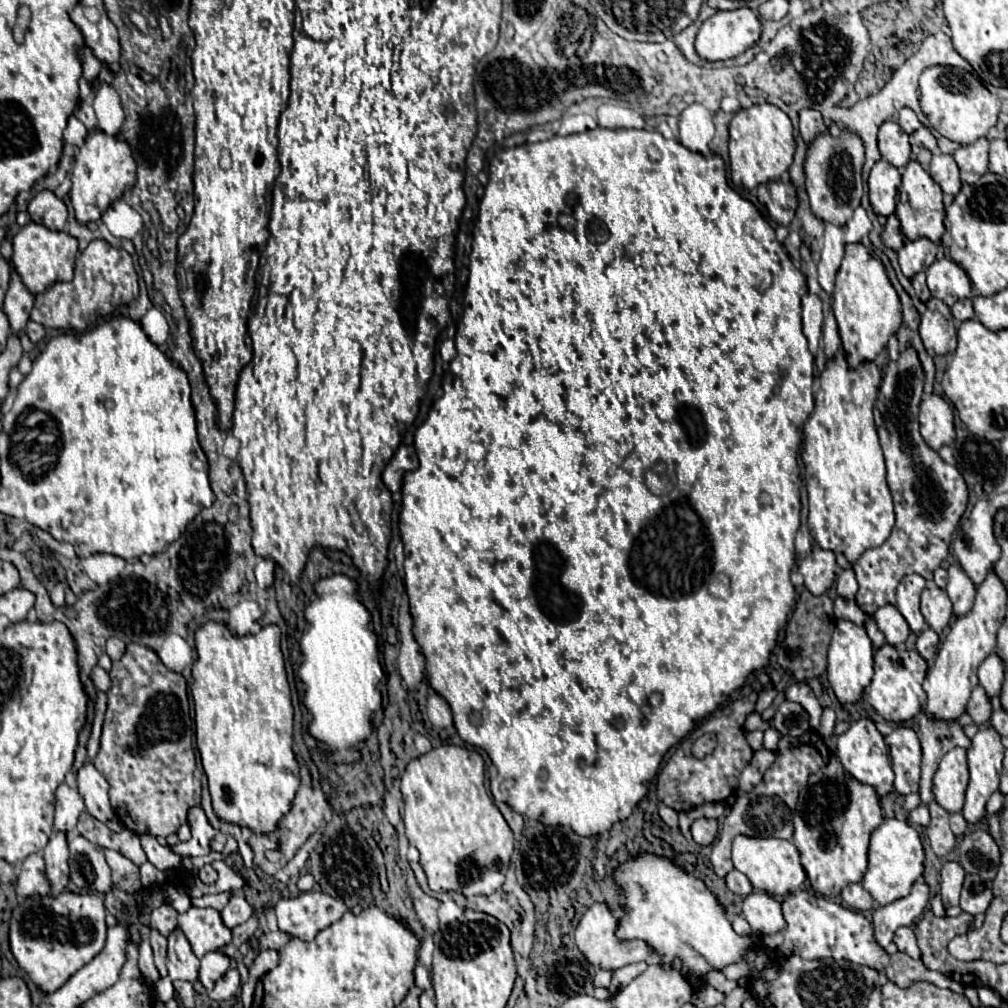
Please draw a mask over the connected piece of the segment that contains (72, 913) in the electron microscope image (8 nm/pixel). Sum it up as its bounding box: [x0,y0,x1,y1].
[10,891,106,993]

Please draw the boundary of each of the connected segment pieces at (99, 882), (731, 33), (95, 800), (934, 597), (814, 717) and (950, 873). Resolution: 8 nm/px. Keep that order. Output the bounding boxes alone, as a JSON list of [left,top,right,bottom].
[[68,835,112,893],[696,7,762,61],[78,761,114,823],[922,581,952,633],[784,683,822,729],[940,861,964,907]]

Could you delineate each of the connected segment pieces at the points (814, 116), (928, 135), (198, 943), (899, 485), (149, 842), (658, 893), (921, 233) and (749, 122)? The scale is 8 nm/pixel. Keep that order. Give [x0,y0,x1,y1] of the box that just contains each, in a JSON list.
[[800,109,826,143],[910,127,938,153],[178,907,232,959],[852,347,968,615],[140,835,188,871],[614,855,756,979],[896,161,944,241],[730,103,796,189]]

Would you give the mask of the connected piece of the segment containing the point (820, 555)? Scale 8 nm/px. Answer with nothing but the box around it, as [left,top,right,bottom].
[798,543,838,595]

